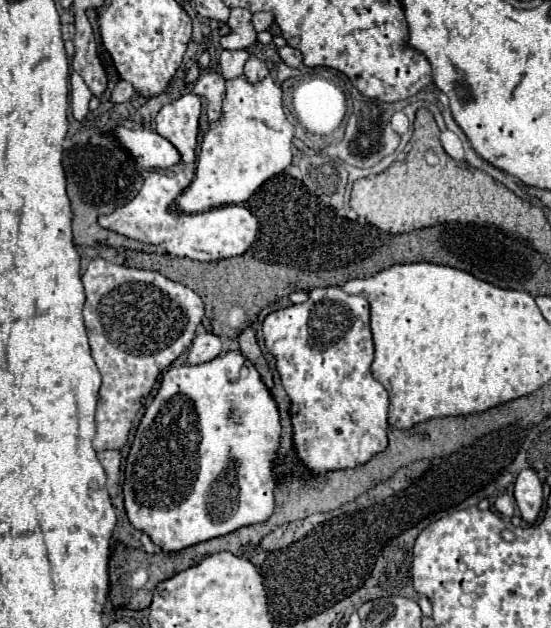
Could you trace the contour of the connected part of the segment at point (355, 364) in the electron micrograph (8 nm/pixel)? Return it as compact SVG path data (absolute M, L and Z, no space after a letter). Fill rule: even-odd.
M340 287L314 289L306 303L270 313L264 319L262 331L264 343L276 359L282 387L290 397L294 453L310 475L364 465L388 447L388 393L370 371L374 343L370 333L370 307L362 295L348 295Z

